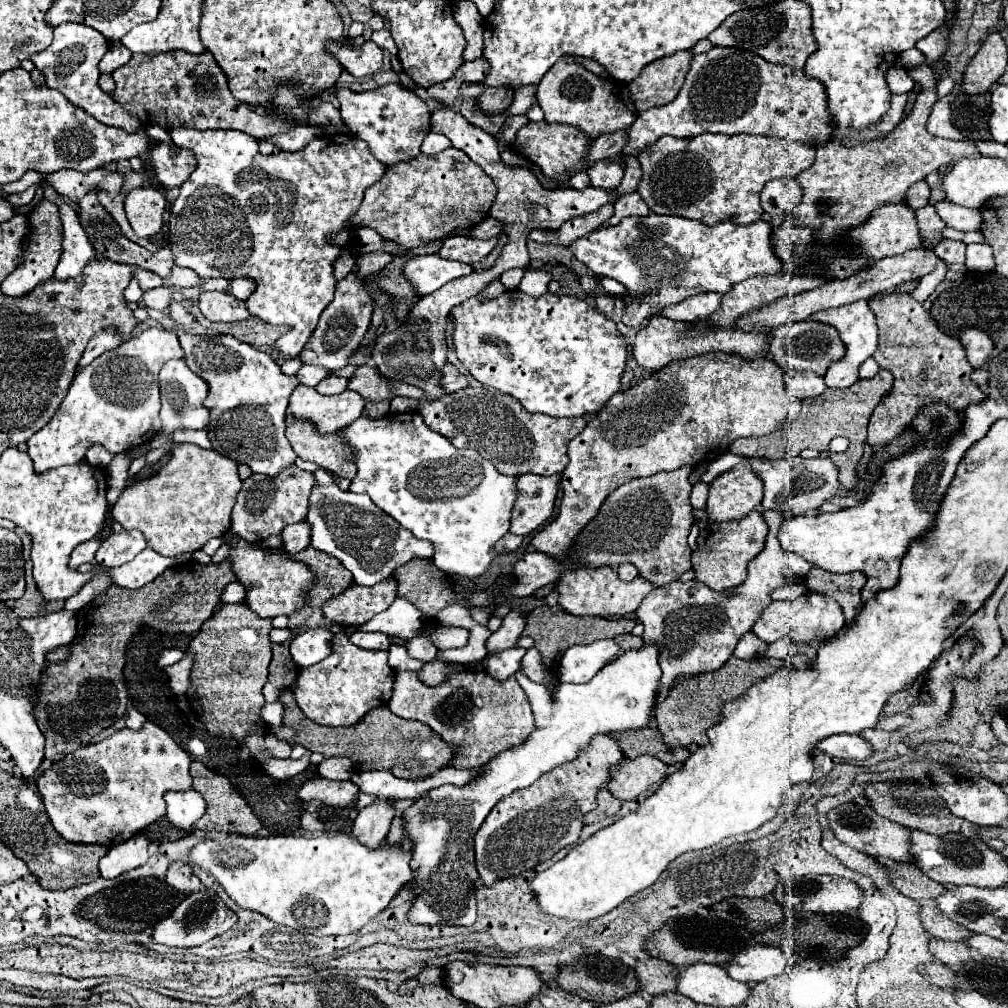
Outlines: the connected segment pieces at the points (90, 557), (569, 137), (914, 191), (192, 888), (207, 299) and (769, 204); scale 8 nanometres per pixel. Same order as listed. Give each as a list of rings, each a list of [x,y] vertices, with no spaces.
[[[88,540],[84,544],[78,544],[78,548],[74,548],[72,556],[70,556],[70,568],[76,570],[80,564],[86,564],[86,562],[94,562],[94,554],[100,546],[100,540]]]
[[[528,122],[524,128],[518,130],[516,142],[512,144],[512,150],[518,152],[522,158],[530,160],[532,164],[538,164],[542,172],[548,178],[558,178],[566,170],[578,172],[580,160],[588,154],[586,148],[586,136],[574,128],[566,128],[566,124],[546,124],[546,122]]]
[[[924,180],[914,182],[908,190],[906,190],[906,204],[910,208],[920,208],[928,204],[928,196],[930,196],[930,188]]]
[[[172,862],[170,864],[168,874],[166,874],[166,882],[184,894],[194,894],[194,892],[200,892],[200,888],[202,888],[202,882],[198,880],[198,876],[184,862]]]
[[[202,292],[200,312],[212,322],[240,322],[250,318],[246,300],[240,300],[226,292]]]
[[[778,178],[770,180],[762,188],[760,200],[764,212],[768,212],[772,218],[782,218],[786,212],[790,212],[790,208],[794,208],[794,204],[798,204],[800,196],[802,188],[796,178]]]

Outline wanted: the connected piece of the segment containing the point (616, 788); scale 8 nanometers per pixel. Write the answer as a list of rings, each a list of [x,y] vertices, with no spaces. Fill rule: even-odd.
[[[638,756],[638,760],[624,758],[624,762],[614,768],[614,778],[608,784],[608,790],[620,800],[636,800],[666,776],[668,766],[652,756]]]

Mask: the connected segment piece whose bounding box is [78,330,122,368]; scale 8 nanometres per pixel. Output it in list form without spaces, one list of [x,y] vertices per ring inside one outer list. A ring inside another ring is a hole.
[[[110,330],[98,334],[96,338],[92,338],[92,340],[88,342],[88,346],[86,346],[86,350],[84,350],[84,354],[82,354],[80,362],[78,362],[78,368],[84,368],[84,366],[90,364],[96,356],[100,356],[100,354],[106,352],[106,350],[116,348],[120,342],[122,342],[122,340],[118,340],[118,338],[114,336],[114,332],[110,332]]]

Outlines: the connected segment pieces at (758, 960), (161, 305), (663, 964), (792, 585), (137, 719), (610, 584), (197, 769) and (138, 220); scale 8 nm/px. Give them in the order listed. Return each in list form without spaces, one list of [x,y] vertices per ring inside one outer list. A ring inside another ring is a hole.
[[[752,946],[742,950],[726,970],[734,980],[746,982],[746,984],[758,984],[772,976],[784,974],[784,970],[790,966],[788,956],[782,952],[782,948],[774,946]]]
[[[160,286],[160,288],[154,288],[154,290],[148,290],[144,292],[140,304],[146,306],[146,308],[154,308],[154,310],[168,310],[170,308],[170,302],[172,302],[172,288],[168,286]]]
[[[650,958],[646,962],[638,962],[634,966],[634,970],[638,972],[638,980],[642,984],[642,990],[648,992],[650,996],[676,992],[680,970],[672,964],[668,964],[666,960]]]
[[[788,582],[772,592],[772,600],[794,600],[808,592],[805,582]]]
[[[128,702],[128,716],[126,716],[126,726],[128,728],[134,728],[134,730],[138,730],[140,726],[142,726],[142,722],[144,722],[144,716],[134,708],[134,704],[132,702]]]
[[[604,566],[604,568],[570,568],[566,570],[558,584],[560,592],[560,606],[574,614],[574,616],[612,616],[612,614],[630,614],[638,608],[638,604],[656,588],[652,582],[646,582],[642,576],[634,582],[622,582],[616,574],[616,570]]]
[[[192,762],[190,774],[194,778],[194,790],[198,790],[208,804],[206,814],[198,820],[198,824],[194,824],[194,828],[204,830],[204,832],[216,830],[216,832],[228,832],[228,834],[242,834],[242,836],[256,836],[258,830],[262,830],[262,822],[254,816],[242,792],[226,776],[216,774],[214,770],[206,768],[202,762]]]
[[[138,188],[126,196],[126,218],[140,238],[150,238],[164,224],[166,198],[158,188]]]

